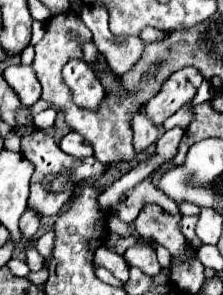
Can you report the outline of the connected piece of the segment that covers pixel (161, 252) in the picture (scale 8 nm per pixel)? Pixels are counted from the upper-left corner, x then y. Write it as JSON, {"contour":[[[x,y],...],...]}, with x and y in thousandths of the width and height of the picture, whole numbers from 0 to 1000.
{"contour":[[[695,817],[677,820],[664,834],[700,847],[700,864],[726,908],[758,908],[767,892],[767,861],[758,851]]]}

